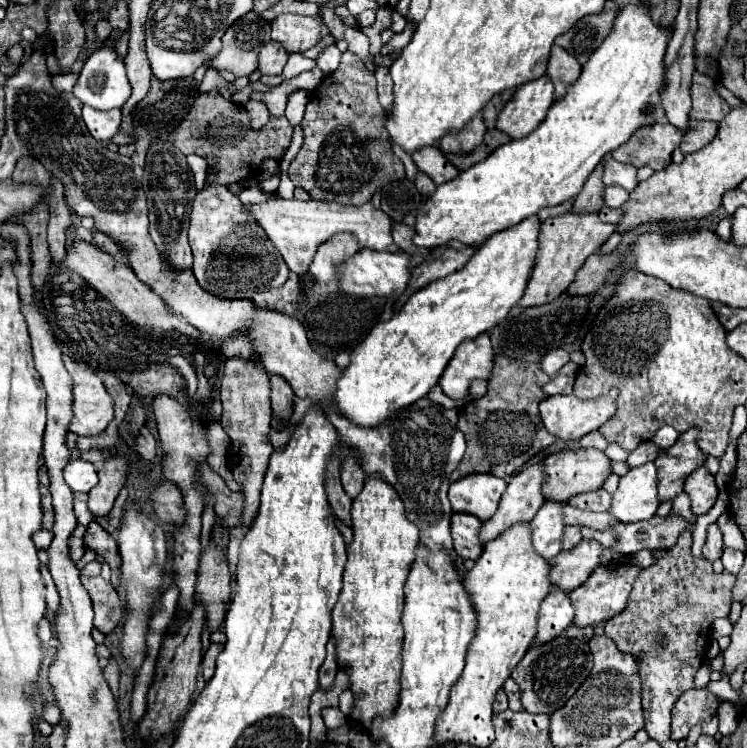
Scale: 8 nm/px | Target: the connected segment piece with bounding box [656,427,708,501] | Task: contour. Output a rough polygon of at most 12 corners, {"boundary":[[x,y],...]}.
{"boundary":[[696,427],[656,459],[658,499],[674,499],[706,461]]}

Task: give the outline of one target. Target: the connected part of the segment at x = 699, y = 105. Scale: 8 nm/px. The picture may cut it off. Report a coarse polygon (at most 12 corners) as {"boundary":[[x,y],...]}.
{"boundary":[[694,73],[692,119],[720,123],[730,105],[716,81]]}

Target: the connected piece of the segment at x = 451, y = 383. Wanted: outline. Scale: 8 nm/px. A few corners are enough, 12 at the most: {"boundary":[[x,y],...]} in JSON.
{"boundary":[[488,333],[464,341],[450,359],[442,391],[462,401],[472,381],[488,379],[494,351]]}

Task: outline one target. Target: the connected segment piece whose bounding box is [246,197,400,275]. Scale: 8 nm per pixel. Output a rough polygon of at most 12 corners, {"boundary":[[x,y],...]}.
{"boundary":[[274,197],[246,211],[288,269],[308,271],[340,233],[360,249],[400,251],[392,217],[360,207]]}

